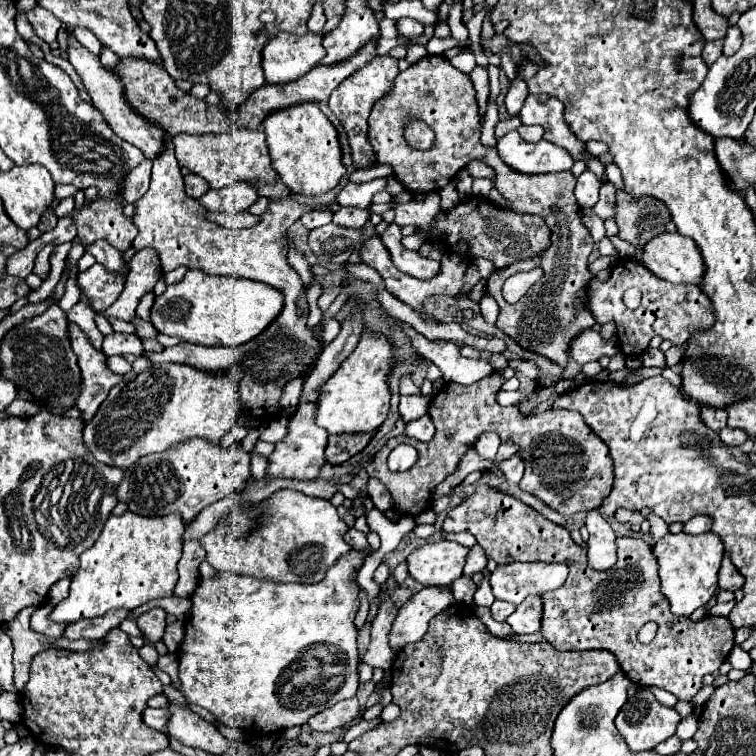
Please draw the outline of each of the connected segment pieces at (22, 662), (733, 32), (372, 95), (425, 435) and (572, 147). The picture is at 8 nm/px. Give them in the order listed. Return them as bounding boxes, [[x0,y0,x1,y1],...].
[[1,608,105,694],[723,24,743,56],[329,56,399,168],[405,416,435,442],[521,94,585,160]]

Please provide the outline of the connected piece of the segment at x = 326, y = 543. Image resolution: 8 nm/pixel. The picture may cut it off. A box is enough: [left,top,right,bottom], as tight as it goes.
[199,490,351,582]

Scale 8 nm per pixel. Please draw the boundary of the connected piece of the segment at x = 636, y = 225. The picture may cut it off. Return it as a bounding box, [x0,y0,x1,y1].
[615,190,669,246]

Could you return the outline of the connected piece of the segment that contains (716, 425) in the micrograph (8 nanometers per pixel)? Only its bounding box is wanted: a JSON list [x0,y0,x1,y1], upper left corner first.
[701,406,727,432]

